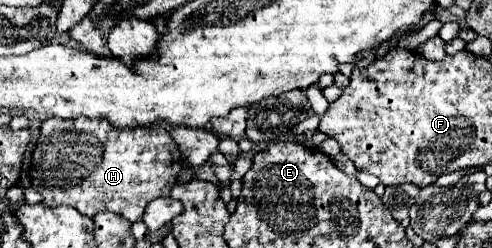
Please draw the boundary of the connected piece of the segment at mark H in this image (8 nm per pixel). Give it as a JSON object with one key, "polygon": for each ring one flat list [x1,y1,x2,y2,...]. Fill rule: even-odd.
{"polygon":[[60,118,44,120,30,160,32,188,42,194,44,206,50,208,72,206,88,218,94,218,98,212,108,210,120,214,128,222,140,220,144,208,154,198,170,196,170,190,176,184,180,170,182,170,182,154,168,130,164,128,120,130,110,126,110,122,106,120,88,120,88,118,76,118,76,122,62,122]]}

